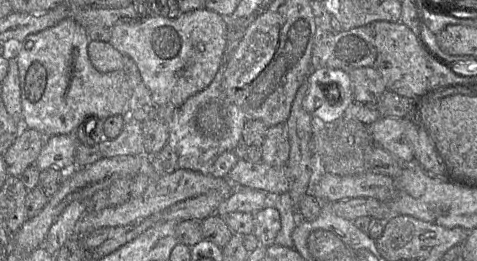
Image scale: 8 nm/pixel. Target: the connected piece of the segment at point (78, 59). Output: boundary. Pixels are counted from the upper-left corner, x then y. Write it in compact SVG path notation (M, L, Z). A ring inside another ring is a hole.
M66 18L43 31L30 34L22 41L16 56L20 80L22 127L35 129L45 136L74 134L88 116L102 120L113 115L129 115L131 89L122 70L100 73L88 56L89 38L86 29L71 18Z

